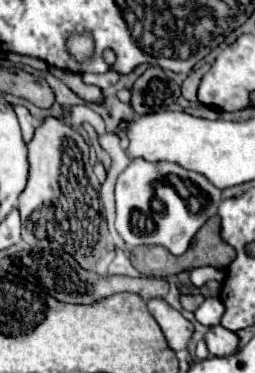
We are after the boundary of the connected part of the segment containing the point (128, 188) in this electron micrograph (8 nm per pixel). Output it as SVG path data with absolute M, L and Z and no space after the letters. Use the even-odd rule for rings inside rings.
M133 160L117 180L115 202L115 226L127 246L159 244L179 256L189 248L197 230L217 212L221 204L221 190L215 188L205 176L183 170L177 164ZM133 210L141 212L141 216L135 218L135 224L131 222Z

